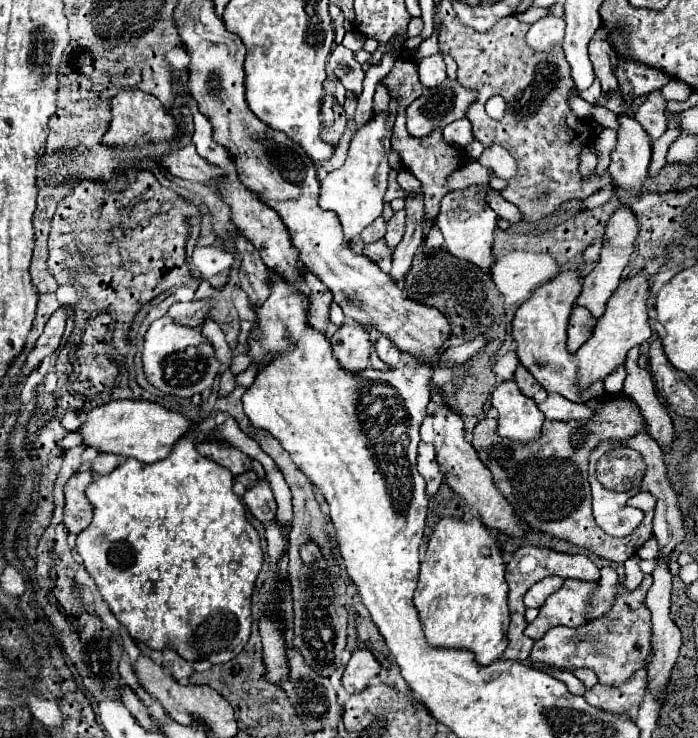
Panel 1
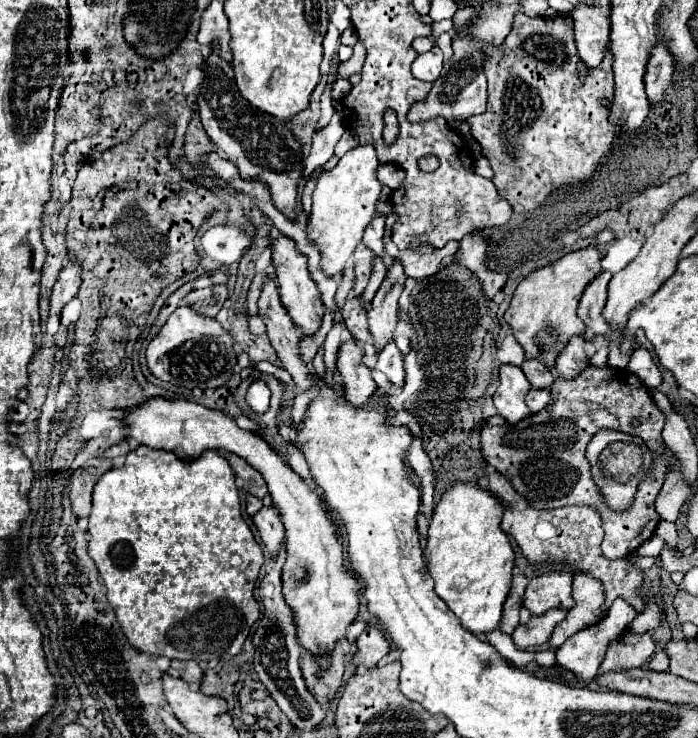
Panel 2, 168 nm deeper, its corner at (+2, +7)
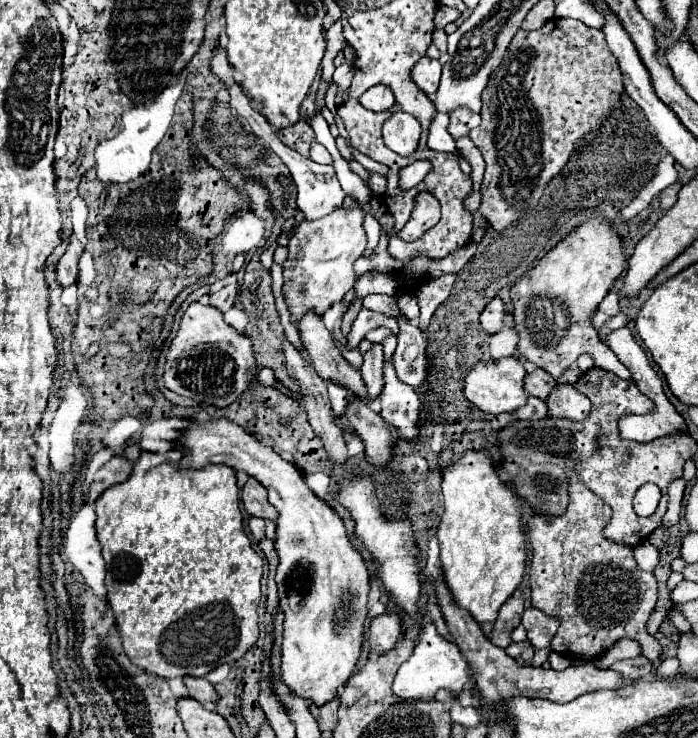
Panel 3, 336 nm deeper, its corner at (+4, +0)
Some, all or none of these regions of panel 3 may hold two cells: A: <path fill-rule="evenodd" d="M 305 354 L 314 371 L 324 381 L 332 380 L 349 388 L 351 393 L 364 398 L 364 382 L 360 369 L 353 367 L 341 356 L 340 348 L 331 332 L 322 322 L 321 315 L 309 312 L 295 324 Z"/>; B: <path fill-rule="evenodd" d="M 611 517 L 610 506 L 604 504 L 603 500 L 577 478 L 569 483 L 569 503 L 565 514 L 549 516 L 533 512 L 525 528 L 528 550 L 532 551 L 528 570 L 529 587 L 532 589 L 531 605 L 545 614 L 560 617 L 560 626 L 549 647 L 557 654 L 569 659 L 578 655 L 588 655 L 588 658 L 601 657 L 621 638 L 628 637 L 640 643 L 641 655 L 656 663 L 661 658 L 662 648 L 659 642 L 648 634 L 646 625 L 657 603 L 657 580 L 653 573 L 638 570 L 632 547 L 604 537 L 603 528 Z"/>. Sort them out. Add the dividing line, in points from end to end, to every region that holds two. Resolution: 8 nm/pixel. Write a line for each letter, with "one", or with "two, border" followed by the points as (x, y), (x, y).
A: one
B: one

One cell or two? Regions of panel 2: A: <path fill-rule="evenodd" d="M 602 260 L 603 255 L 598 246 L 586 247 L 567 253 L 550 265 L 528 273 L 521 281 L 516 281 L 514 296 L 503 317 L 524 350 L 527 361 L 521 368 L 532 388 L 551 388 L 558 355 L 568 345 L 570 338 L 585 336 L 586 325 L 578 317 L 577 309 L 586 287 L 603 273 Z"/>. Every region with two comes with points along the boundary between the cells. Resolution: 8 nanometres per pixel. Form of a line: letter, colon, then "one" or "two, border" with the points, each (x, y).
A: two, border (527, 359), (537, 358), (552, 370)

